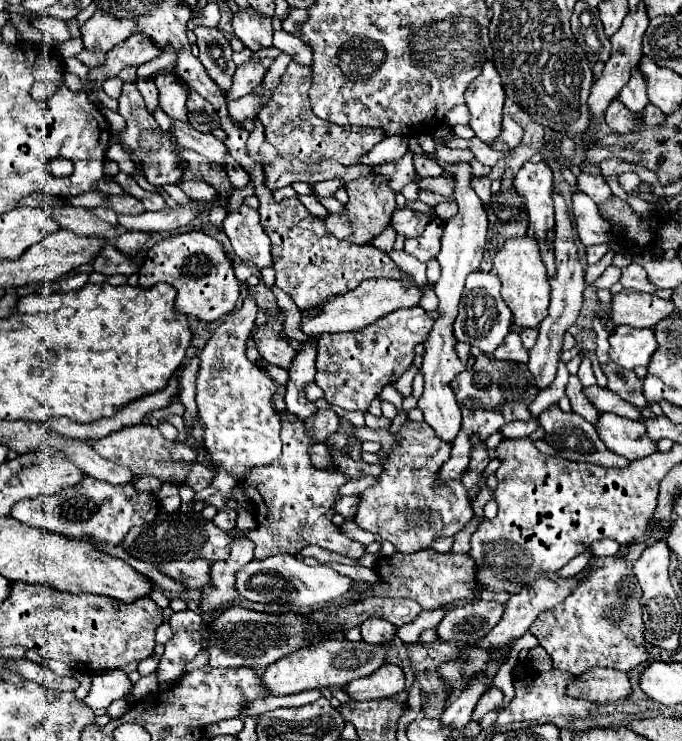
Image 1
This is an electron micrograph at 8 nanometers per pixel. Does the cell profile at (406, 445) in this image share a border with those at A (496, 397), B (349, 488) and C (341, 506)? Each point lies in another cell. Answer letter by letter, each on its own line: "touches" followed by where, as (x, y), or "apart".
A: touches (444, 463)
B: touches (371, 485)
C: touches (356, 506)

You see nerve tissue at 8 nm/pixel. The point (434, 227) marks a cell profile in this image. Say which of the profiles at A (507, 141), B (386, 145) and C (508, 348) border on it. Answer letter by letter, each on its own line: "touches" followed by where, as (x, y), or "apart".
A: apart
B: apart
C: apart

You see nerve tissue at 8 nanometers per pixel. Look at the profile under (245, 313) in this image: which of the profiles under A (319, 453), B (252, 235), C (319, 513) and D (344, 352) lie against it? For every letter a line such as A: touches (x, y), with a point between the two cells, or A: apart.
A: apart
B: apart
C: touches (274, 459)
D: apart

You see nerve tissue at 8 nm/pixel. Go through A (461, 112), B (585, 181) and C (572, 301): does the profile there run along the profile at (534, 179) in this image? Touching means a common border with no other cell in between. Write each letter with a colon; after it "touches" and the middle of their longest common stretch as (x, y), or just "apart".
A: apart
B: apart
C: touches (554, 259)

